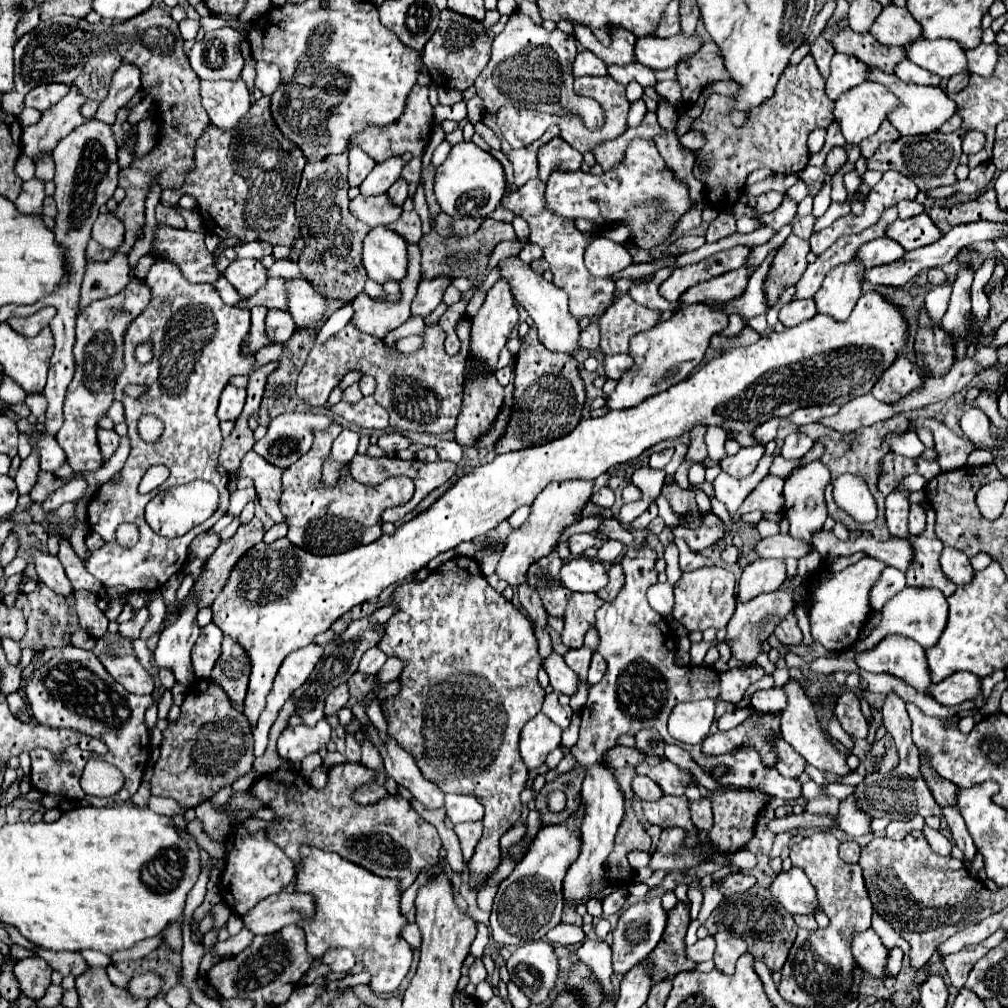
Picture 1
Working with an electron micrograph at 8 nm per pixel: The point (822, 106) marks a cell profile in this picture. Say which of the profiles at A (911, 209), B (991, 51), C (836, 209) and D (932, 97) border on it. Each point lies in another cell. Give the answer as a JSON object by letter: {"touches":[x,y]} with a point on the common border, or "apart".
{"A":"apart","B":"apart","C":"apart","D":"apart"}

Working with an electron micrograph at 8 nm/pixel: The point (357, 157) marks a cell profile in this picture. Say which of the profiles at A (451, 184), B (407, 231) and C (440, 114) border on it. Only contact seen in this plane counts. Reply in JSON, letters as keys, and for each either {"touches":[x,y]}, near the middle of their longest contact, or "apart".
{"A":"apart","B":"apart","C":"apart"}

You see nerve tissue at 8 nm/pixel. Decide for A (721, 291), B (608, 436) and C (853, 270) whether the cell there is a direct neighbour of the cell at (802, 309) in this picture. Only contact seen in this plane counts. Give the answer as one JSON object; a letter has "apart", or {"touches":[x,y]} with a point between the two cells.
{"A":"apart","B":{"touches":[802,321]},"C":{"touches":[816,305]}}

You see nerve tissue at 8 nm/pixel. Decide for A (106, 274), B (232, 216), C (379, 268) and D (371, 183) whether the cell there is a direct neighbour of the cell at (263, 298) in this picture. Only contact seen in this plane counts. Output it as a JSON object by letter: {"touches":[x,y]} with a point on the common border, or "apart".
{"A":"apart","B":"apart","C":"apart","D":"apart"}

